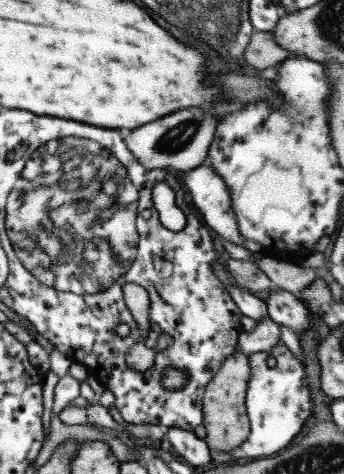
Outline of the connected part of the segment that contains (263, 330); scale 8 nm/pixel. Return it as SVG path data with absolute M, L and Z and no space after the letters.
M267 316L261 321L255 321L255 327L251 331L240 331L236 341L237 348L245 354L271 351L275 345L282 343L279 339L281 330L274 321Z

